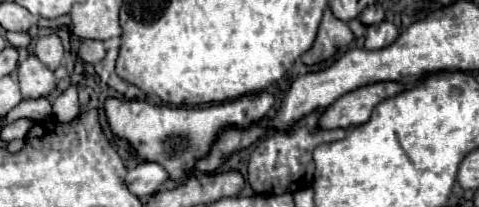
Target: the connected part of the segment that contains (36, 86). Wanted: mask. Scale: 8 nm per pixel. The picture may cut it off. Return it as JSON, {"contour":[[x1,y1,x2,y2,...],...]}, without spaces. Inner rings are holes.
{"contour":[[30,55,18,65,18,79,24,99,46,97,56,89,54,73,34,55]]}

